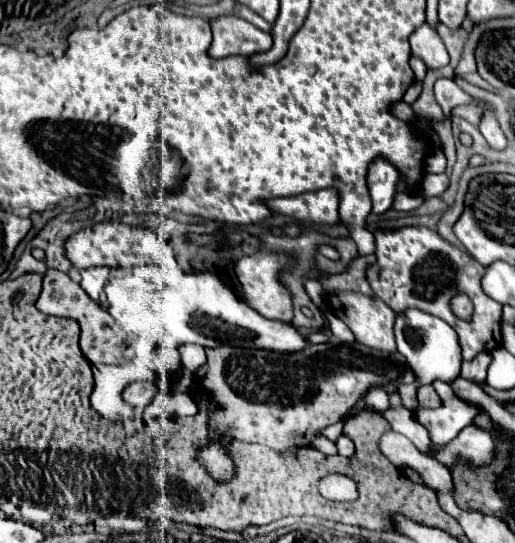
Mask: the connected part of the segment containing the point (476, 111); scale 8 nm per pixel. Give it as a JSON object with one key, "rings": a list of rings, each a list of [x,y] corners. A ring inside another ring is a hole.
{"rings":[[[463,105],[463,107],[455,107],[455,109],[453,109],[453,115],[459,115],[459,117],[463,117],[463,119],[475,123],[475,125],[479,123],[481,113],[483,113],[481,105]]]}

